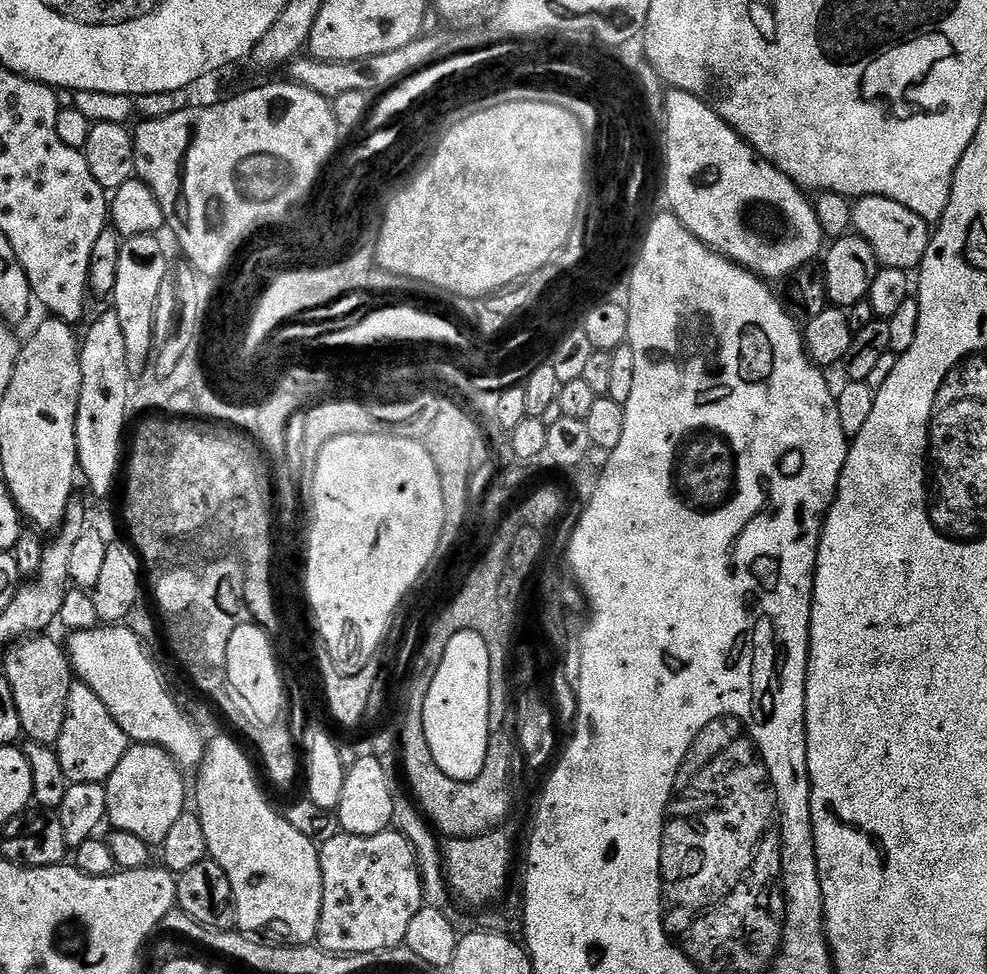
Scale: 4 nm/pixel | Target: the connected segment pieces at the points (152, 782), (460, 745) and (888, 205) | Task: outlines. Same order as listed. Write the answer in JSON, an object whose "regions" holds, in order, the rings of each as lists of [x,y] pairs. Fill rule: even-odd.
{"regions":[[[[133,743],[128,753],[118,762],[118,770],[110,774],[106,782],[106,806],[108,807],[107,823],[117,832],[134,834],[142,838],[149,846],[159,846],[166,838],[166,833],[174,826],[174,821],[186,810],[184,804],[184,776],[179,764],[164,748],[156,744]]],[[[464,631],[462,634],[454,634],[450,642],[444,644],[442,662],[430,677],[430,690],[423,693],[422,699],[424,699],[424,704],[422,703],[424,741],[428,744],[432,760],[438,762],[438,770],[455,780],[476,780],[486,766],[492,701],[492,663],[490,650],[482,634]]],[[[862,196],[852,204],[852,228],[874,250],[877,260],[886,268],[897,268],[903,272],[919,269],[928,249],[930,225],[914,210],[906,210],[898,202],[881,196]]]]}

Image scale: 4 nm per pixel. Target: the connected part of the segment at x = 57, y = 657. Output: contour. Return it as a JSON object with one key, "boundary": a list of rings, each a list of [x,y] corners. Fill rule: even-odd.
{"boundary":[[[37,634],[17,639],[3,657],[2,674],[14,690],[14,703],[18,705],[18,718],[22,718],[23,735],[39,744],[54,746],[62,734],[62,722],[66,722],[66,698],[70,698],[74,673],[65,645],[50,637]]]}

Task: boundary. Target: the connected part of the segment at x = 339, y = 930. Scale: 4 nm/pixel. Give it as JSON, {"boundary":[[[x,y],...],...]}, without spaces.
{"boundary":[[[389,830],[373,836],[351,836],[348,832],[319,845],[322,866],[322,914],[318,918],[316,940],[326,952],[342,956],[383,953],[387,948],[401,947],[407,941],[414,914],[425,907],[416,851],[398,831]]]}

